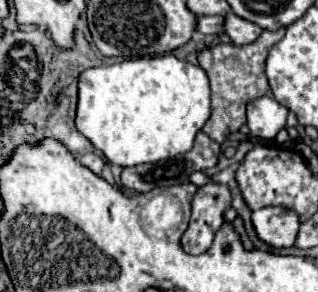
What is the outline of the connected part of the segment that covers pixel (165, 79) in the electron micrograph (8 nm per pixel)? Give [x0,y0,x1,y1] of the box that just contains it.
[75,54,211,168]

